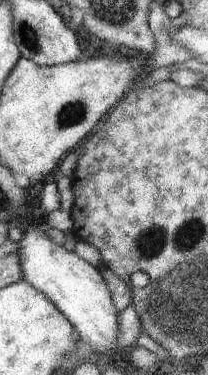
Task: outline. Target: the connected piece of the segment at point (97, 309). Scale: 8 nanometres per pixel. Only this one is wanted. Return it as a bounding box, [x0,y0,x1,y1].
[17,223,123,356]

